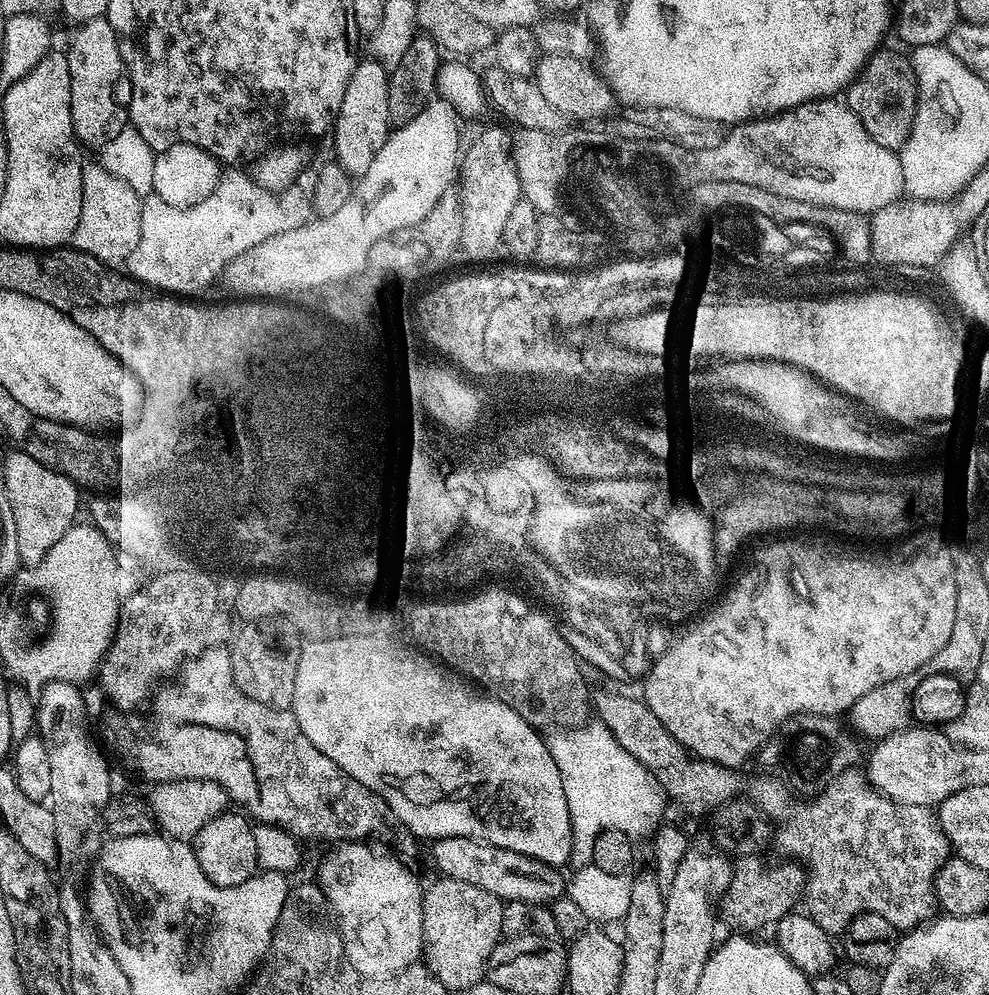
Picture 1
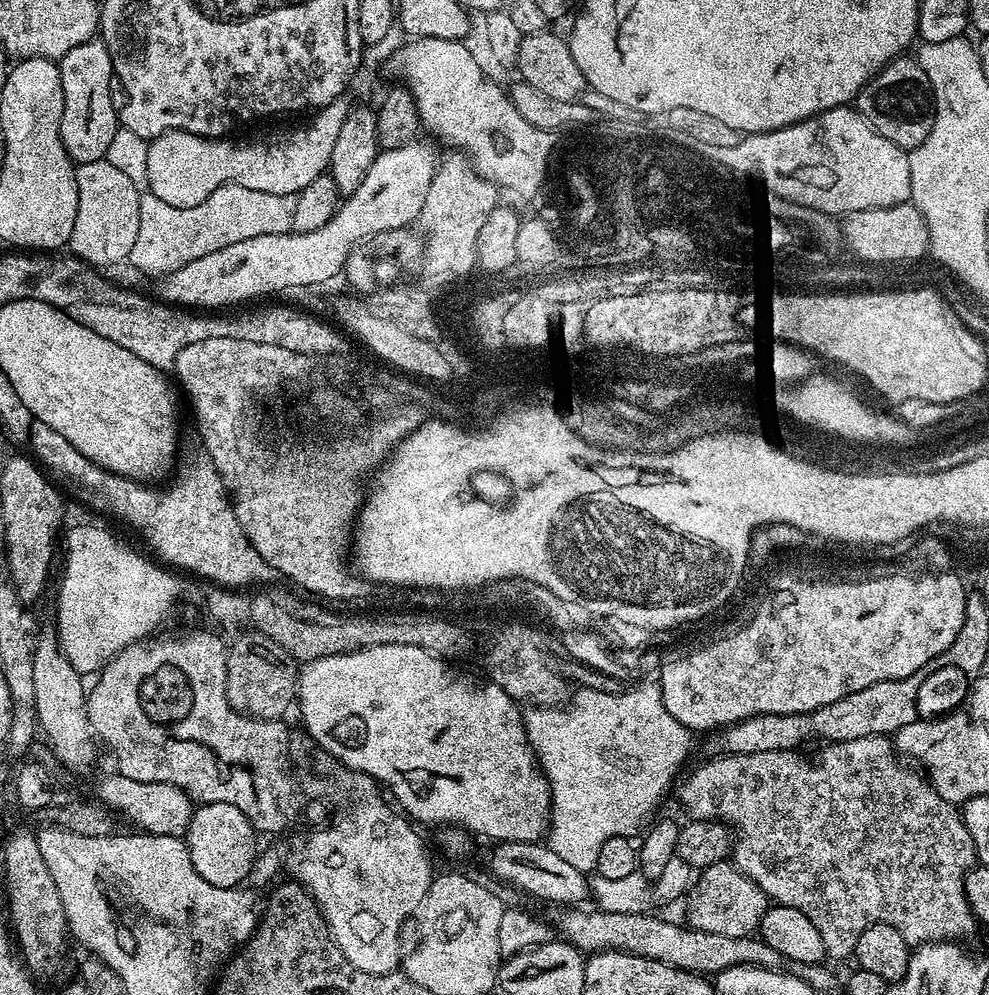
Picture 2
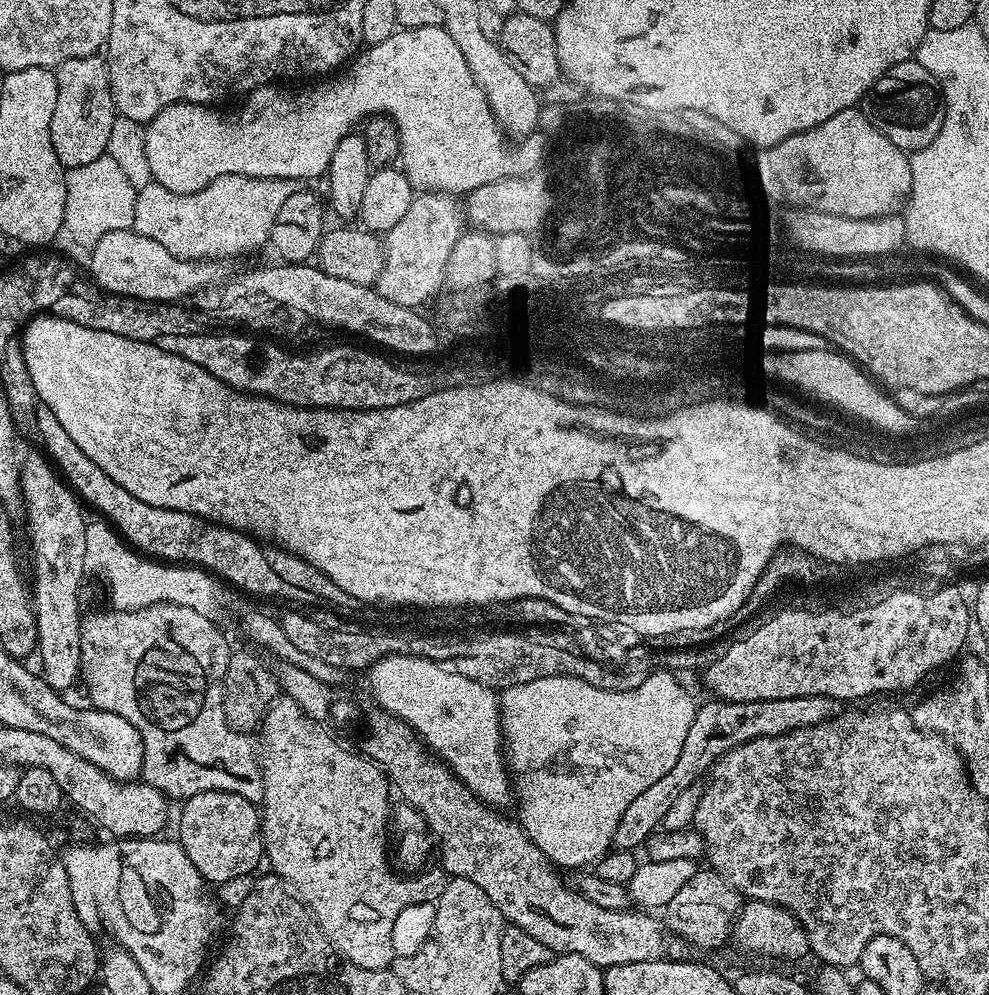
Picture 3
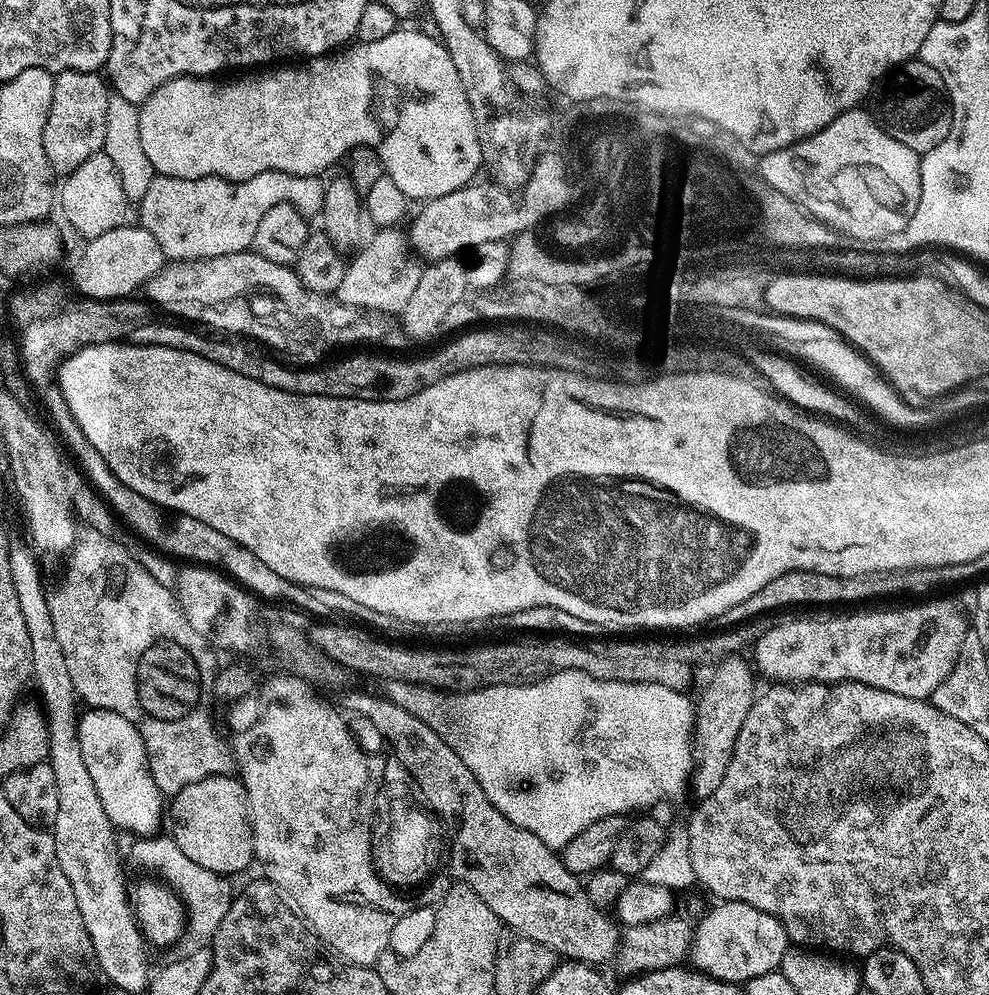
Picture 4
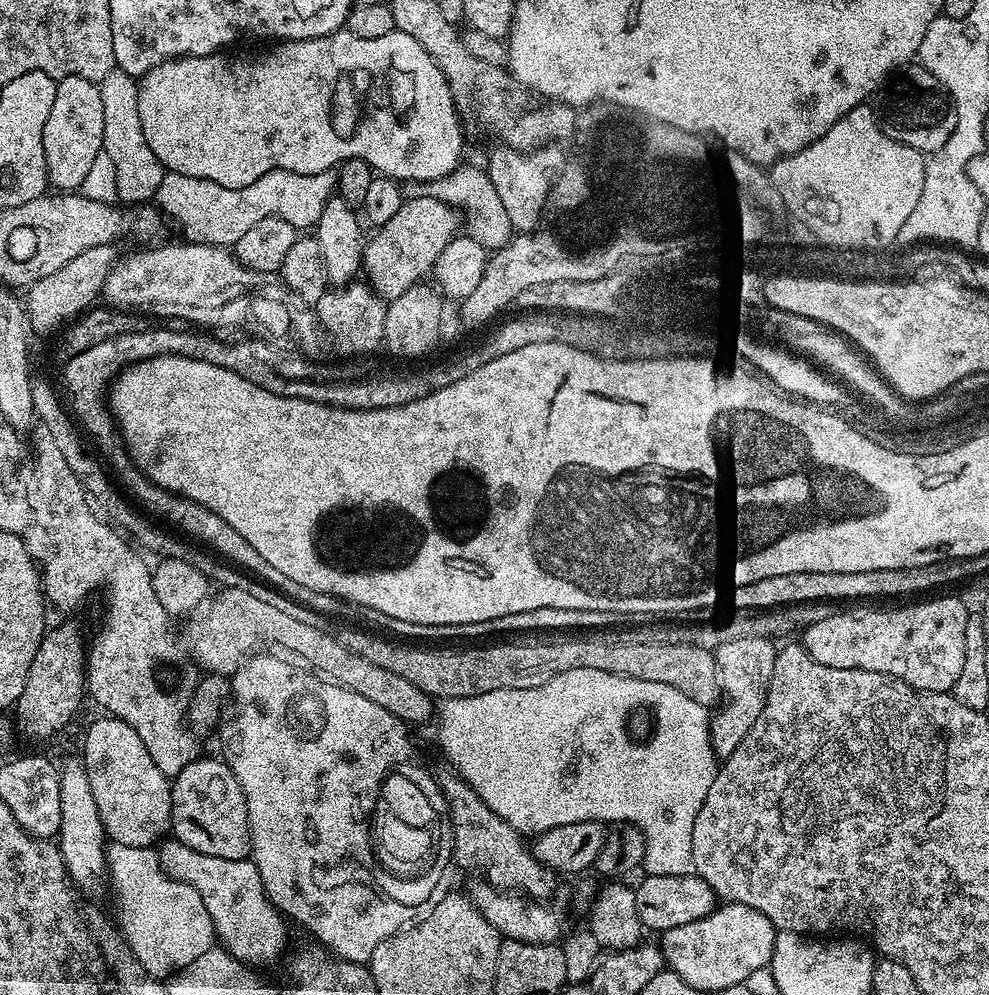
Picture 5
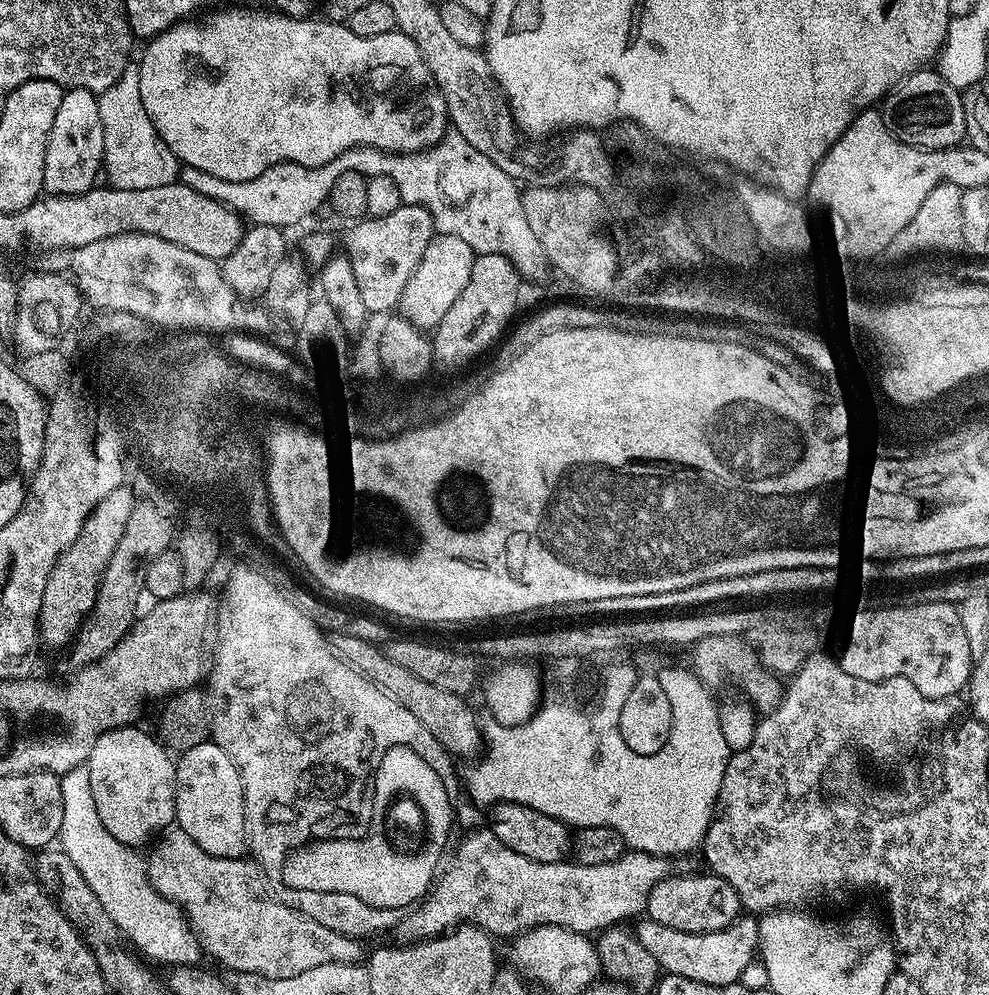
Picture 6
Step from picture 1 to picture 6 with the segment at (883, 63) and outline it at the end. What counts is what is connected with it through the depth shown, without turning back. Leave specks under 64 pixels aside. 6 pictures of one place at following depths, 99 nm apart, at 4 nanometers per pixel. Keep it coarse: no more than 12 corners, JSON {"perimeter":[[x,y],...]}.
{"perimeter":[[939,71],[903,76],[882,101],[915,148],[965,139],[964,97]]}

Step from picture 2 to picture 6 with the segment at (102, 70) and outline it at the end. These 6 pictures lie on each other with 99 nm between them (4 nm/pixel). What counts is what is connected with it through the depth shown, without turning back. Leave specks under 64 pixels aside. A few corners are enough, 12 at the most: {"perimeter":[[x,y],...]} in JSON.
{"perimeter":[[69,88],[46,142],[44,192],[97,183],[104,135],[97,93]]}

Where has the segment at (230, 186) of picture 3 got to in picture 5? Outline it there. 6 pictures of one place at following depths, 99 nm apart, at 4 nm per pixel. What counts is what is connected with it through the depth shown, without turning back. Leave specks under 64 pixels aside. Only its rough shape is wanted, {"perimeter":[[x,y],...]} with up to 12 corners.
{"perimeter":[[165,171],[157,209],[193,244],[234,246],[277,216],[315,229],[336,172],[245,188]]}

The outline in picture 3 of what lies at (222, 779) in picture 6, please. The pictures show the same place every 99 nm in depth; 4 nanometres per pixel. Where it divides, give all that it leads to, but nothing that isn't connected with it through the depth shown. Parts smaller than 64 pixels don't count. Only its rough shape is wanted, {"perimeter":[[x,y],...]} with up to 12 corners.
{"perimeter":[[210,790],[183,801],[178,842],[209,885],[257,871],[257,805]]}

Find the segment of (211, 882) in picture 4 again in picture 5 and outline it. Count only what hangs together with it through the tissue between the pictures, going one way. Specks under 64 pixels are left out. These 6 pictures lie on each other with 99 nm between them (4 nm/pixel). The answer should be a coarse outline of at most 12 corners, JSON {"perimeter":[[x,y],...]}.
{"perimeter":[[109,843],[119,931],[146,966],[183,966],[216,931],[152,848]]}

